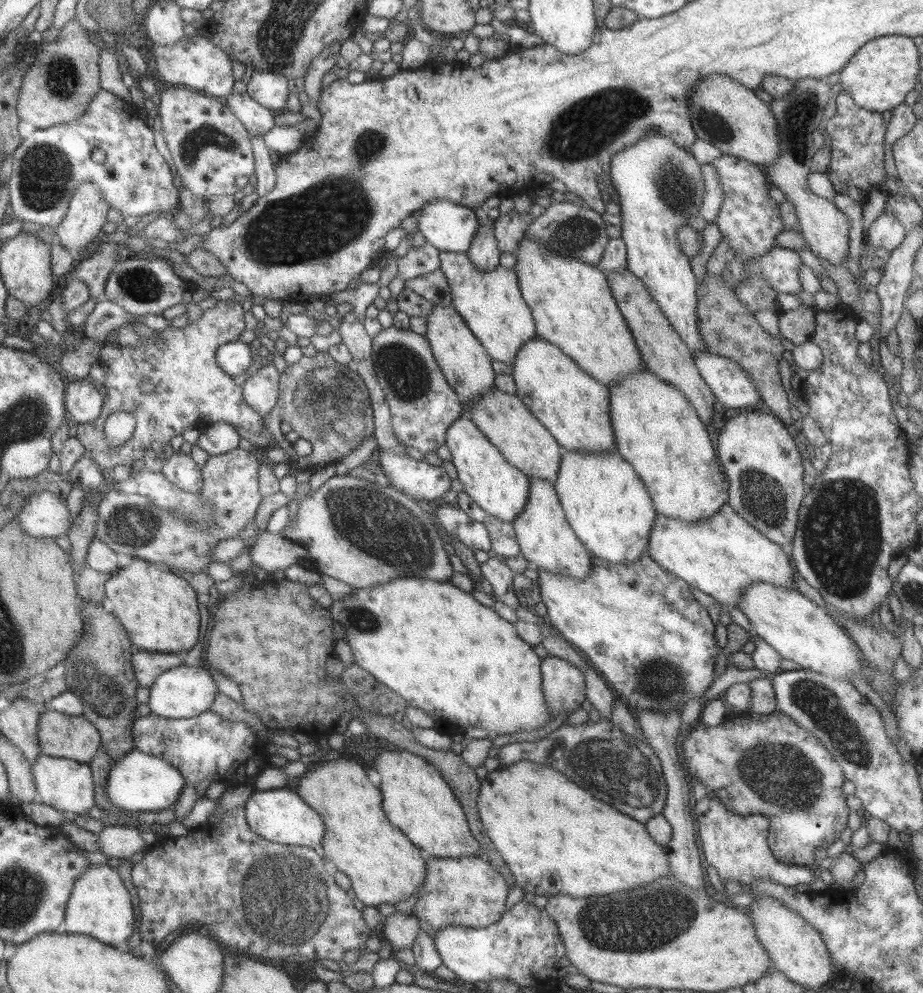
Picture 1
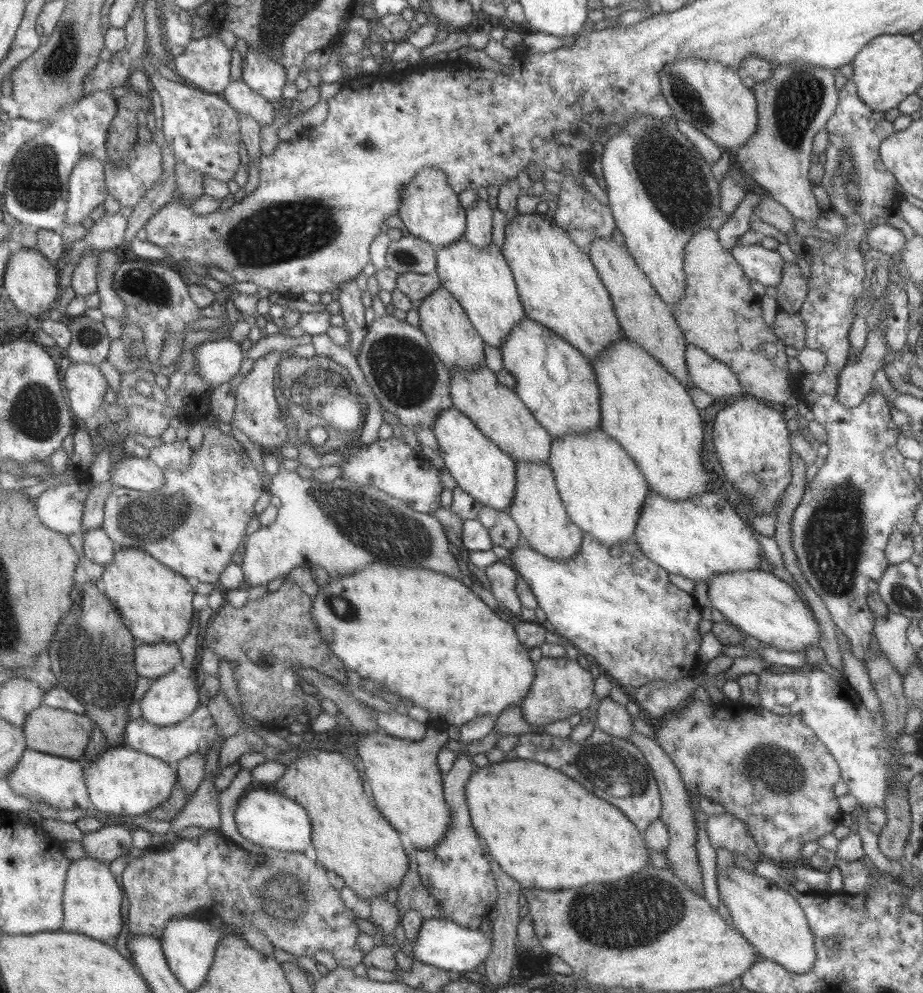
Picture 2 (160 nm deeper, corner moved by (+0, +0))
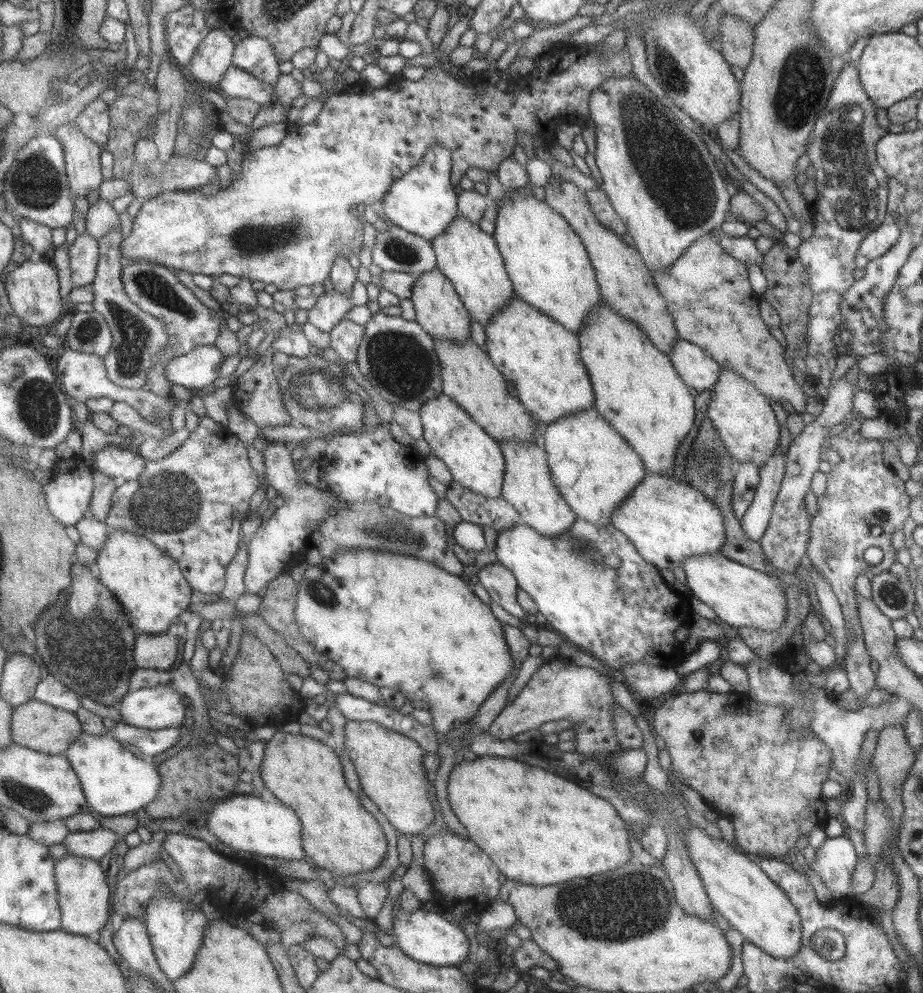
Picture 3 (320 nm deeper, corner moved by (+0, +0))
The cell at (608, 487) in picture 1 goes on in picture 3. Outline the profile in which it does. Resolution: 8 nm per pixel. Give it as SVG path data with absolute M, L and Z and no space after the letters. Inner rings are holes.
M593 407L559 416L543 427L540 446L546 454L551 480L565 504L594 525L610 523L612 510L644 477L645 468L633 448Z

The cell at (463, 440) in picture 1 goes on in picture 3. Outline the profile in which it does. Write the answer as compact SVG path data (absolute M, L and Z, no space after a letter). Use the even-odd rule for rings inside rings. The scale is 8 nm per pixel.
M442 392L429 400L424 400L417 411L423 430L423 440L427 443L430 453L443 462L452 479L479 496L499 498L505 460L498 442L484 432L483 428L451 400L450 396Z

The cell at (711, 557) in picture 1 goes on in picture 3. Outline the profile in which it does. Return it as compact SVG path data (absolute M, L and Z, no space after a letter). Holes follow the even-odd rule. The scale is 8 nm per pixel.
M646 474L636 485L635 490L612 510L610 523L633 543L643 560L660 570L679 567L690 556L720 554L724 543L723 515L713 505L713 501L703 497L703 493L695 491L691 486L679 484L674 477Z

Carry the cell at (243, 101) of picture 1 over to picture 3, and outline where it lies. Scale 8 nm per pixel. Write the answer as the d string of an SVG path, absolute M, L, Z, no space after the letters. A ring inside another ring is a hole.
M233 63L223 77L220 88L229 97L251 99L261 106L271 106L276 90L271 84L259 79Z

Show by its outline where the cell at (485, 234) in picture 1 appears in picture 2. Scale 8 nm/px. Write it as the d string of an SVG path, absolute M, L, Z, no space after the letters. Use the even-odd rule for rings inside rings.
M475 199L472 207L464 209L466 230L463 237L469 244L486 247L491 244L491 200Z

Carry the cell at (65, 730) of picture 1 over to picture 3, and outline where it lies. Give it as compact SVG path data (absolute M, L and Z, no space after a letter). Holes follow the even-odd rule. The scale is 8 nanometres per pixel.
M37 699L26 703L14 710L12 737L15 743L39 752L63 755L71 743L84 733L83 724L81 724L76 712L65 711Z

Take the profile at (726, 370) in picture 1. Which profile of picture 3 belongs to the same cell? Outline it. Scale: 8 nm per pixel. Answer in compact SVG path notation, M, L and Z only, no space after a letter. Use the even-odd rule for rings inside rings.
M675 339L667 355L681 380L698 392L710 390L722 369L703 349L683 339Z

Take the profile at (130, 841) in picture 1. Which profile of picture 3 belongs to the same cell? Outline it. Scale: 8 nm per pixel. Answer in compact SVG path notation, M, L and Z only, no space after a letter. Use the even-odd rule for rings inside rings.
M100 826L90 831L71 831L64 838L63 845L69 855L84 856L99 861L113 846L117 846L119 838L125 840L125 835Z

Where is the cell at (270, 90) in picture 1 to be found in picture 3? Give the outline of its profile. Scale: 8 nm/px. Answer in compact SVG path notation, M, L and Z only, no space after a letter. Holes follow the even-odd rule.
M249 34L241 40L236 45L234 63L242 69L247 69L253 76L259 77L261 82L267 82L274 89L277 88L282 74L276 48L267 38Z

